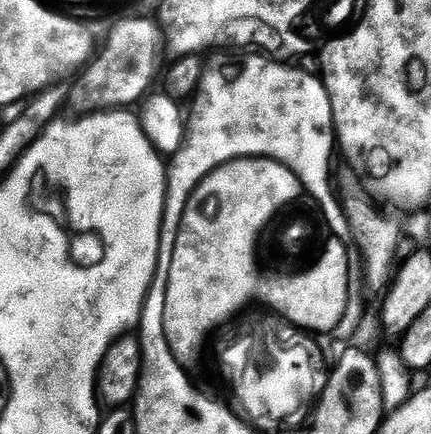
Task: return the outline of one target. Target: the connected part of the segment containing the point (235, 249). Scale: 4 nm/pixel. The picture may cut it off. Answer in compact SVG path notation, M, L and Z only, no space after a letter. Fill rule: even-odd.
M243 161L243 165L227 165L227 169L219 169L219 173L211 175L211 181L199 189L199 193L193 193L195 201L191 201L191 209L187 209L187 225L183 225L183 233L179 233L179 249L175 249L175 265L171 265L171 293L167 293L165 326L165 339L169 339L173 355L185 367L191 357L195 357L195 349L199 349L199 333L203 333L207 325L219 321L223 313L230 313L235 304L251 293L267 297L267 301L279 305L287 317L295 317L295 321L313 326L315 334L327 333L327 325L335 329L340 311L348 311L347 284L351 281L351 261L342 240L327 249L327 257L323 257L323 265L319 265L315 273L307 273L307 277L299 275L299 281L265 283L259 281L259 277L255 277L255 269L251 269L253 230L267 221L267 213L271 213L279 201L287 201L287 197L293 196L298 177L292 169L279 169L279 165L267 165L267 161Z

